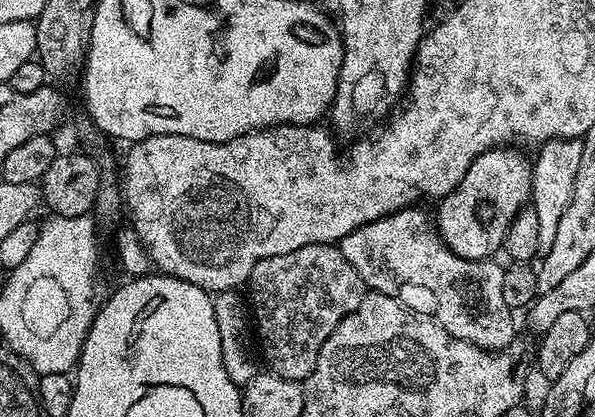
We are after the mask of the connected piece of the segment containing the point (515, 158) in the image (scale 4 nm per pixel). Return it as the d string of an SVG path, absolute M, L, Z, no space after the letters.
M516 146L483 152L474 158L460 185L439 201L440 209L434 212L436 231L454 254L471 260L487 260L503 249L514 218L532 198L533 161L520 152L523 151Z

